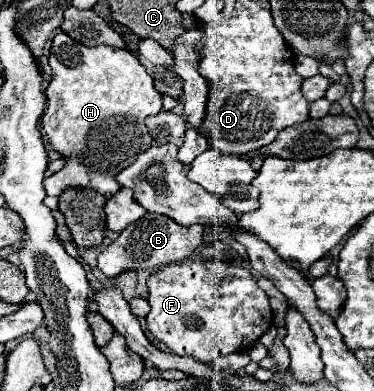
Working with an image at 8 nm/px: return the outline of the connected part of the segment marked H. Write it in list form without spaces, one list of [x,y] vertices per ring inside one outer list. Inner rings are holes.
[[[59,32],[53,38],[49,66],[53,70],[53,80],[45,90],[47,108],[41,116],[41,128],[49,144],[67,160],[67,166],[45,178],[47,196],[59,196],[69,186],[93,188],[103,196],[113,196],[119,190],[119,184],[115,182],[117,170],[133,164],[137,154],[145,152],[153,144],[153,138],[145,126],[145,118],[161,112],[161,94],[153,88],[153,78],[145,72],[133,52],[111,46],[85,48],[83,44],[71,40],[65,32]],[[55,72],[61,72],[61,76],[55,78]]]

